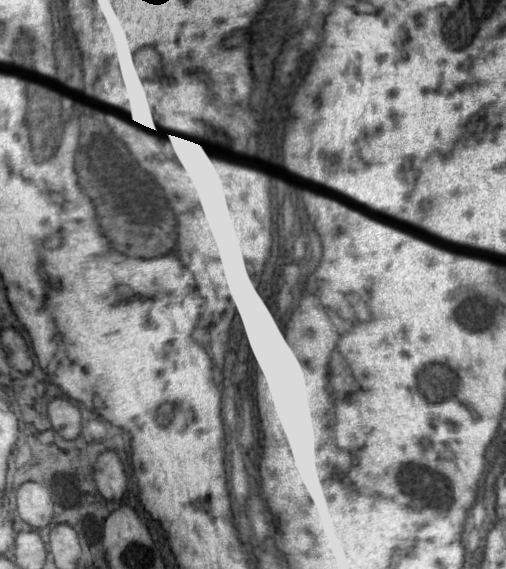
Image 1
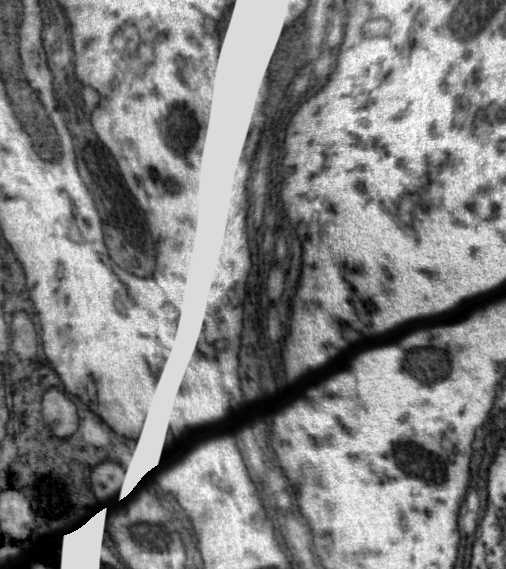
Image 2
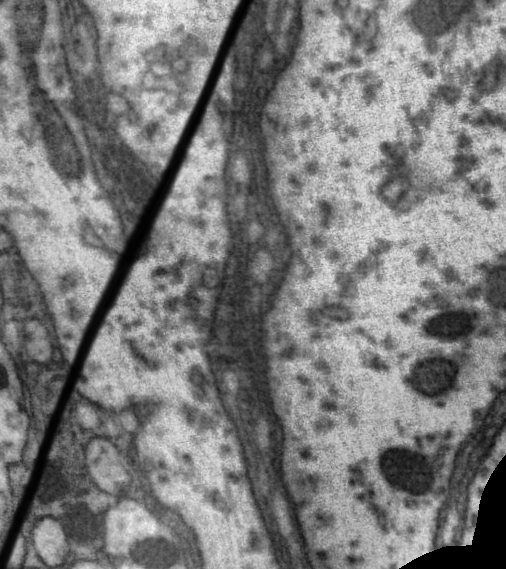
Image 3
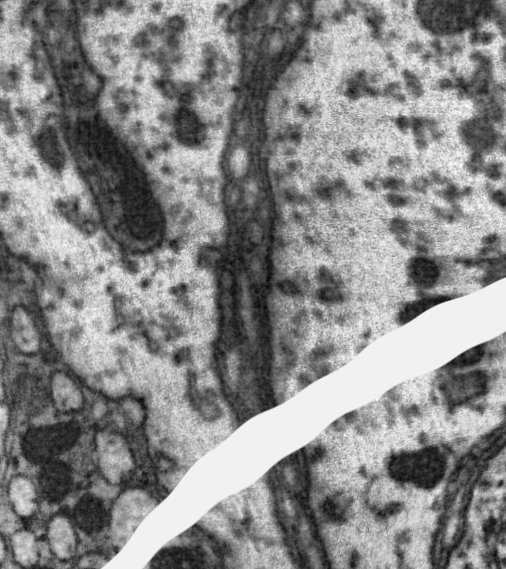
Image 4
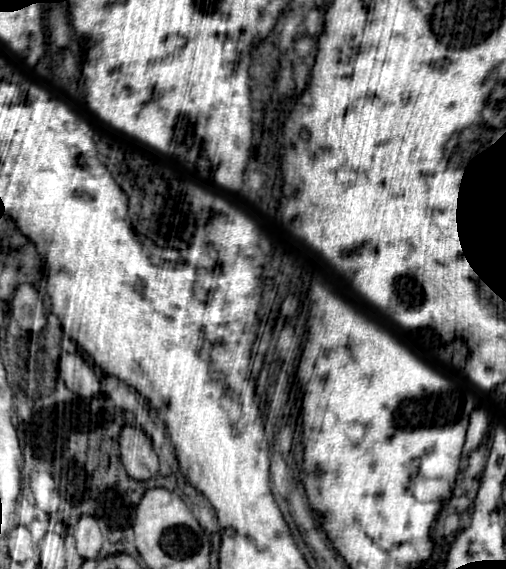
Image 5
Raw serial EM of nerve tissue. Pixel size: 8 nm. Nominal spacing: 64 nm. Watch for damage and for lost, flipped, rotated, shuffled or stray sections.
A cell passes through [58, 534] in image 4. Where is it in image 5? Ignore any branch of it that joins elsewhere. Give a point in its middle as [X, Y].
[89, 540]

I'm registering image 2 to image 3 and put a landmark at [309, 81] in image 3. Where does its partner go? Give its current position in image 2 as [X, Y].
[344, 101]

